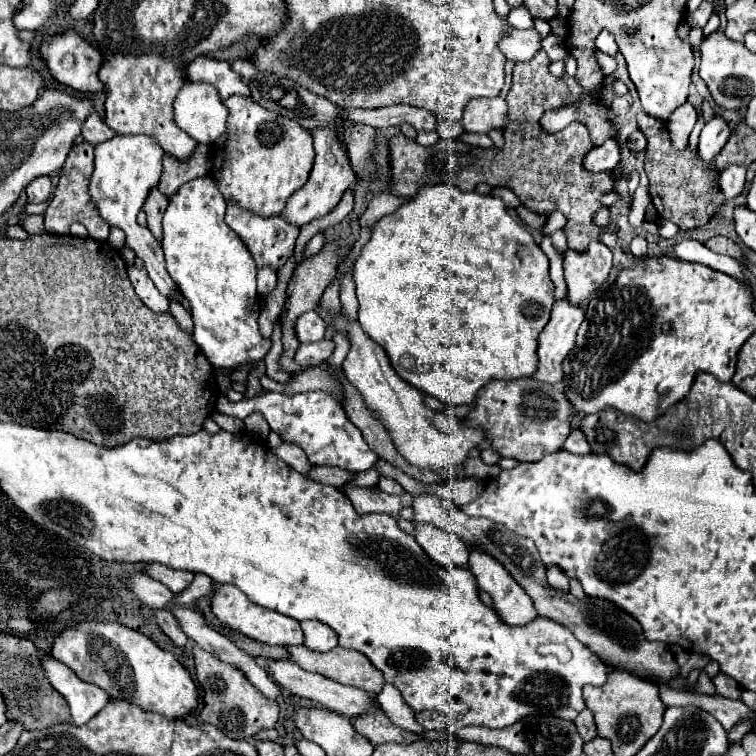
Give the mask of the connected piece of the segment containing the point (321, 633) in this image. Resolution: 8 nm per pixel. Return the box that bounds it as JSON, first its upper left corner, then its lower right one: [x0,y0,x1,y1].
[301,620,337,652]

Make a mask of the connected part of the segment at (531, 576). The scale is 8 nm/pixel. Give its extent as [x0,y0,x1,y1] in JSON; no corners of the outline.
[413,494,679,680]

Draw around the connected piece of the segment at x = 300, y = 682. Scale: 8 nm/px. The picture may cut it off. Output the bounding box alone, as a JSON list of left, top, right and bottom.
[269,660,377,718]

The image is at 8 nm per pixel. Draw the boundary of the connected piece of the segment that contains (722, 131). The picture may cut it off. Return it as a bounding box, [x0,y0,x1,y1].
[699,116,733,164]

